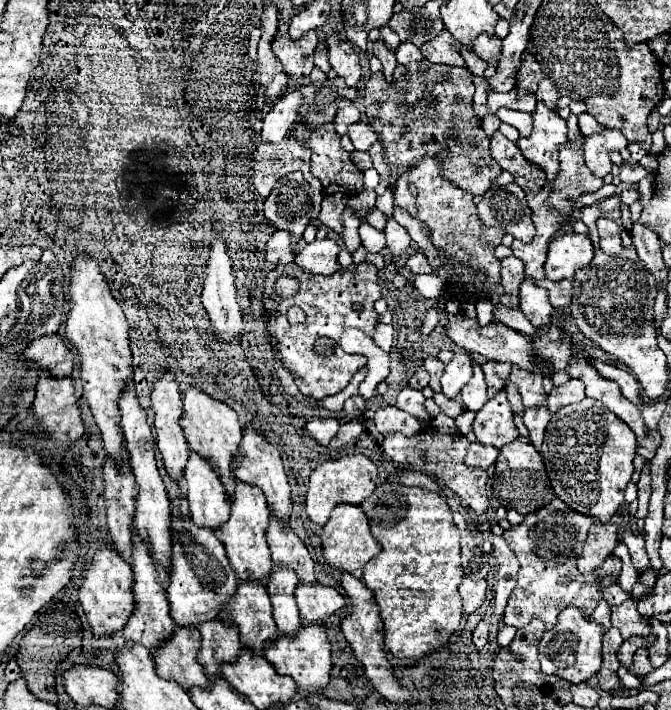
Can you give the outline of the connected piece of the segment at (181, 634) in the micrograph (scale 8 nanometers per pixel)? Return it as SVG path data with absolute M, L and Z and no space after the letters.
M178 628L178 630L174 630L174 636L168 642L164 642L160 648L154 650L156 674L160 678L174 680L176 684L180 684L180 688L184 692L188 692L194 686L206 690L210 680L204 676L204 668L198 664L198 658L196 658L198 650L200 650L200 632L198 632L198 628L194 628L194 632L192 632L192 628Z

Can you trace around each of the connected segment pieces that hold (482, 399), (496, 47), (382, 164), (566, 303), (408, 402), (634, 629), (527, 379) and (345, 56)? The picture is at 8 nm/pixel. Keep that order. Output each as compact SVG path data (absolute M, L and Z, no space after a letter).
M478 364L474 366L474 376L460 390L460 398L462 398L462 404L468 410L472 410L472 412L478 412L486 404L486 400L488 400L488 396L486 396L486 382L484 382L482 368Z
M482 34L474 42L474 52L482 60L486 60L490 66L498 66L498 60L500 60L500 54L502 54L502 40L496 38L496 36L488 38L486 34Z
M376 142L370 150L368 150L368 154L370 154L370 158L372 158L372 164L374 164L374 168L376 168L376 172L380 174L380 184L376 186L376 194L384 194L386 192L386 188L388 188L388 178L390 178L390 170L392 170L392 166L388 164L388 160L386 160L386 156L384 156L384 146L380 144L380 142Z
M532 280L536 286L542 286L548 290L548 298L550 304L556 310L564 310L570 312L570 298L572 298L572 282L570 280L562 280L562 282L552 282L552 280Z
M404 388L404 390L400 390L400 394L398 394L398 398L396 398L396 406L400 408L400 410L404 410L404 412L408 412L408 414L412 414L422 426L424 424L430 424L430 414L426 412L426 408L424 408L424 396L422 396L422 392L420 390L412 390L412 388Z
M628 598L624 604L620 606L610 606L610 614L612 614L612 626L620 630L624 640L630 640L632 636L652 636L652 628L646 620L642 620L642 616L636 610L638 600L636 598Z
M514 368L508 380L514 382L514 384L518 386L524 408L534 408L534 406L540 408L540 406L548 406L548 394L544 392L544 386L542 386L542 380L544 380L542 374L530 372L530 370Z
M334 34L328 38L326 46L328 46L328 56L330 56L330 66L336 70L338 76L346 80L348 86L356 86L360 80L362 68L360 68L358 54L352 48L352 44Z

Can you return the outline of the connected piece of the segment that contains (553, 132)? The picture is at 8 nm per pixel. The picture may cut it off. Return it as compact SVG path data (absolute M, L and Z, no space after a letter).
M538 102L534 116L534 128L530 138L520 138L518 148L538 168L546 172L548 184L558 176L558 152L568 142L566 122L558 116L558 112L546 108Z

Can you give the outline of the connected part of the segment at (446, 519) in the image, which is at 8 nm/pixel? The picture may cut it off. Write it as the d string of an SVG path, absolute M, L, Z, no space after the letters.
M398 482L376 486L370 498L362 502L362 510L370 522L372 536L382 546L382 552L364 566L362 582L374 592L384 622L384 646L398 658L422 658L430 650L442 646L458 628L462 618L462 598L458 586L462 582L458 528L452 522L452 512L438 492L424 488L408 488Z

